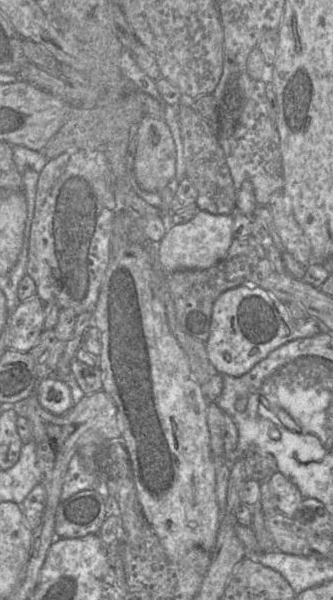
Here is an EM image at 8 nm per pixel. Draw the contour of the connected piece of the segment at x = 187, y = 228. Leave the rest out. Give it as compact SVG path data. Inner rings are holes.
M198 211L197 215L185 224L169 225L159 244L159 262L166 273L178 270L206 270L220 262L227 254L233 241L233 220L231 215L214 215Z

